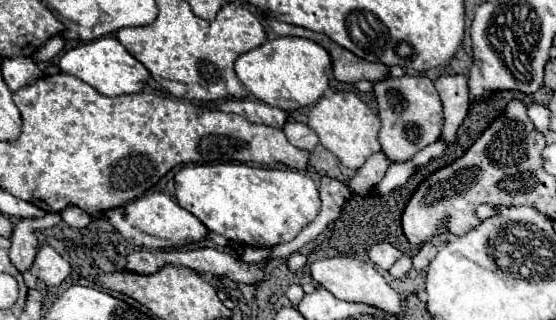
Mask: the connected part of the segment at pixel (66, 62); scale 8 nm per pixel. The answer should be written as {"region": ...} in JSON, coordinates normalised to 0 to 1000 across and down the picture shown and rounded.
{"region":[[[187,113],[165,131],[144,138],[137,150],[126,150],[108,181],[104,206],[112,213],[112,225],[144,244],[147,256],[162,263],[187,300],[219,300],[219,294],[252,288],[270,244],[270,225],[241,175],[234,175],[230,156],[205,113]]]}

